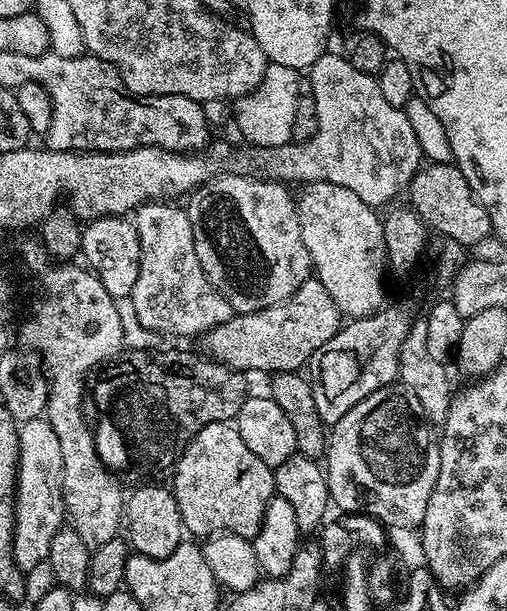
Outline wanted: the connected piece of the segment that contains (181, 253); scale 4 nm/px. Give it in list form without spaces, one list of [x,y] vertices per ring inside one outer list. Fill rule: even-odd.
[[[171,201],[147,202],[134,211],[134,221],[140,241],[138,280],[130,299],[137,325],[174,338],[188,338],[213,331],[232,318],[233,308],[225,300],[198,260],[194,248],[194,228],[183,205]]]

